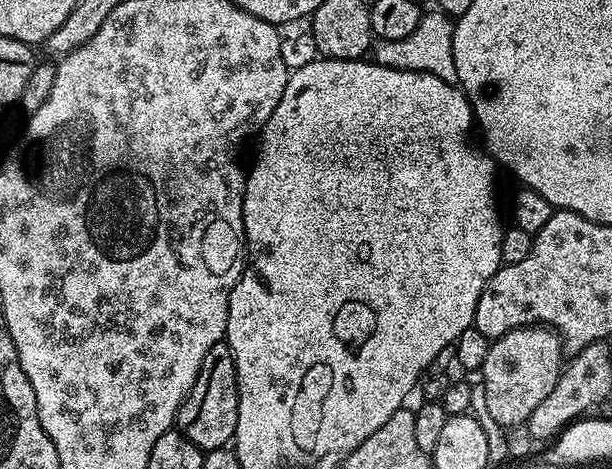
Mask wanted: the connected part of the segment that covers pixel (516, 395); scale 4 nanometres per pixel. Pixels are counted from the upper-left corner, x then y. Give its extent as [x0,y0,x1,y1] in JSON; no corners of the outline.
[479,326,565,430]

